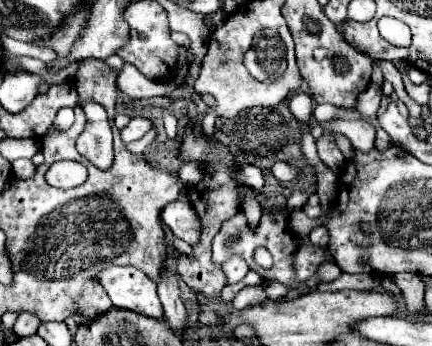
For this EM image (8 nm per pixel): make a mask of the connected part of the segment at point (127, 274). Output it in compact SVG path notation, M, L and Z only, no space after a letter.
M111 266L99 272L97 278L109 294L113 306L163 320L163 306L157 296L157 284L145 272L131 266Z

